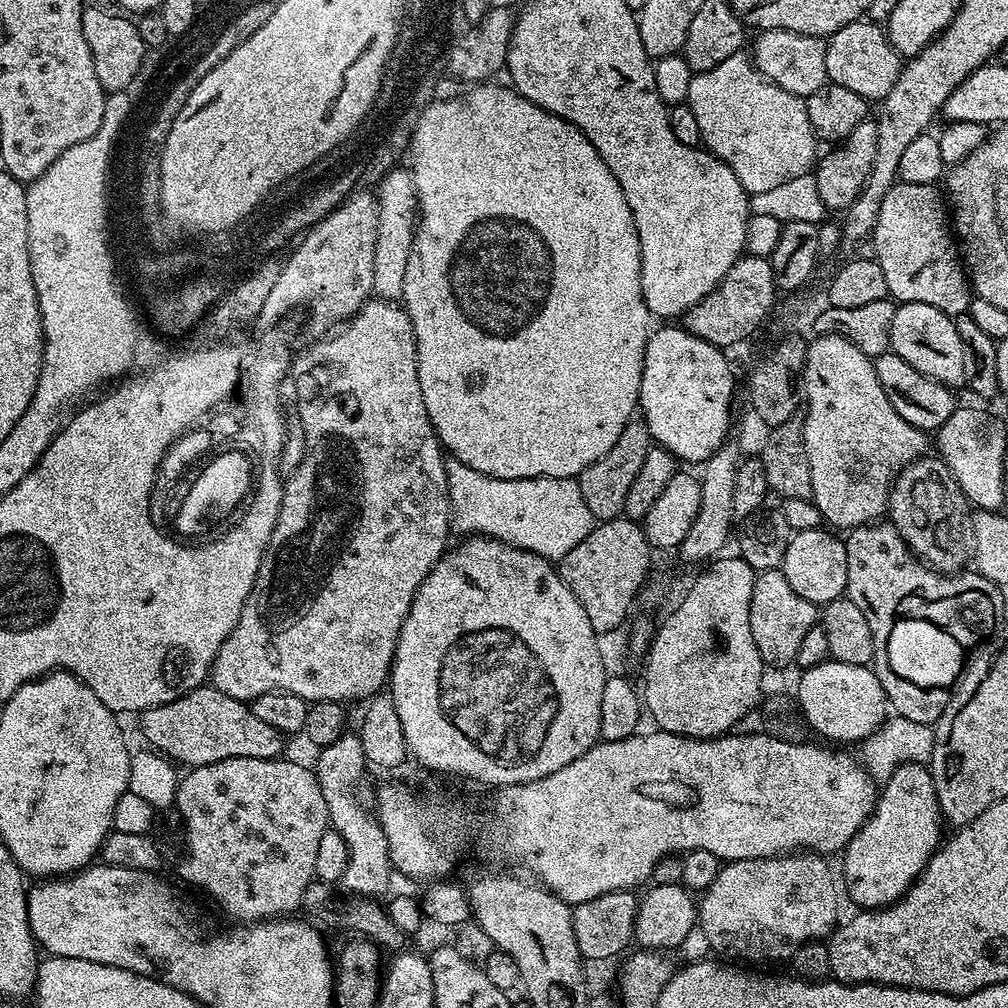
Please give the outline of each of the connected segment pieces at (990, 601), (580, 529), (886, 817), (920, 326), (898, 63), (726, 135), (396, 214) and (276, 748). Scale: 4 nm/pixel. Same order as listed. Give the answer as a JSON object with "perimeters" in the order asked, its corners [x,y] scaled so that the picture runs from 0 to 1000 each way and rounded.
{"perimeters":[[[[881,518],[859,519],[853,524],[846,524],[837,536],[839,546],[839,561],[841,570],[840,594],[851,601],[851,605],[860,607],[863,625],[867,629],[867,639],[873,639],[873,655],[867,663],[877,663],[877,655],[885,655],[885,647],[881,647],[881,635],[885,635],[885,611],[910,611],[913,607],[925,605],[929,611],[938,609],[955,609],[956,619],[970,619],[971,630],[983,632],[989,626],[988,614],[992,611],[992,602],[996,595],[992,592],[993,580],[982,577],[982,573],[967,565],[949,565],[943,569],[929,566],[908,551],[904,544],[894,534],[892,526]]],[[[449,452],[441,455],[441,462],[446,518],[451,527],[460,528],[456,530],[488,532],[554,558],[591,521],[570,473],[494,475],[462,462]]],[[[896,758],[887,764],[883,775],[885,781],[885,798],[877,798],[877,796],[870,797],[867,807],[867,818],[869,817],[869,825],[861,825],[862,823],[855,823],[851,827],[847,827],[844,835],[837,840],[835,852],[837,852],[837,873],[835,869],[835,877],[841,880],[841,889],[850,898],[848,899],[853,903],[868,903],[870,901],[879,901],[883,897],[888,897],[889,894],[894,893],[898,887],[905,882],[905,878],[909,876],[909,872],[917,866],[917,861],[924,853],[926,847],[934,840],[935,832],[933,833],[933,813],[935,817],[935,807],[933,804],[933,793],[929,790],[929,785],[925,779],[924,765],[915,758]]],[[[915,300],[893,302],[883,323],[884,348],[890,349],[907,367],[927,375],[944,387],[952,387],[964,376],[964,352],[950,331],[948,318],[927,304]]],[[[860,18],[843,22],[839,26],[835,26],[835,30],[820,37],[818,58],[820,78],[831,85],[839,85],[841,89],[847,89],[849,93],[862,101],[877,100],[879,93],[883,93],[887,81],[891,81],[891,73],[895,66],[895,57],[889,53],[887,46],[881,41],[880,31],[872,23]]],[[[741,55],[725,56],[720,58],[720,62],[712,62],[708,69],[689,72],[685,81],[681,102],[685,109],[688,109],[692,129],[696,129],[697,146],[716,161],[720,161],[720,165],[728,169],[728,177],[732,177],[738,189],[745,193],[755,192],[756,189],[765,188],[776,181],[800,174],[811,162],[812,136],[806,129],[801,102],[795,96],[782,92],[765,79],[759,78]]],[[[388,166],[373,188],[376,204],[375,224],[373,225],[373,250],[370,291],[379,298],[394,299],[399,296],[399,280],[402,279],[403,260],[412,234],[415,216],[413,189],[406,168]]],[[[199,681],[181,688],[181,692],[173,692],[173,696],[165,696],[161,700],[146,702],[138,707],[139,722],[148,734],[152,743],[166,748],[172,755],[187,758],[190,762],[199,762],[212,756],[220,756],[224,752],[260,752],[272,754],[284,737],[282,727],[272,724],[264,716],[259,716],[243,695],[228,692],[228,688],[220,688],[220,685],[209,681]]]]}

